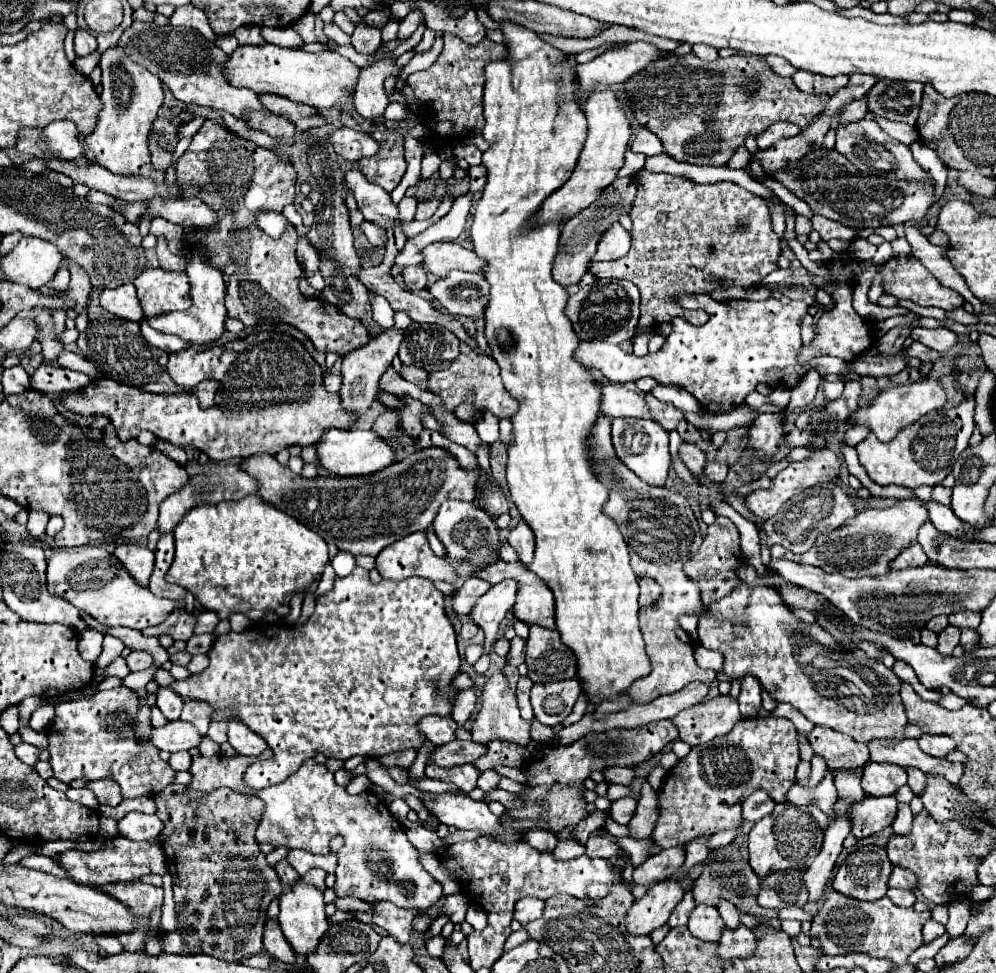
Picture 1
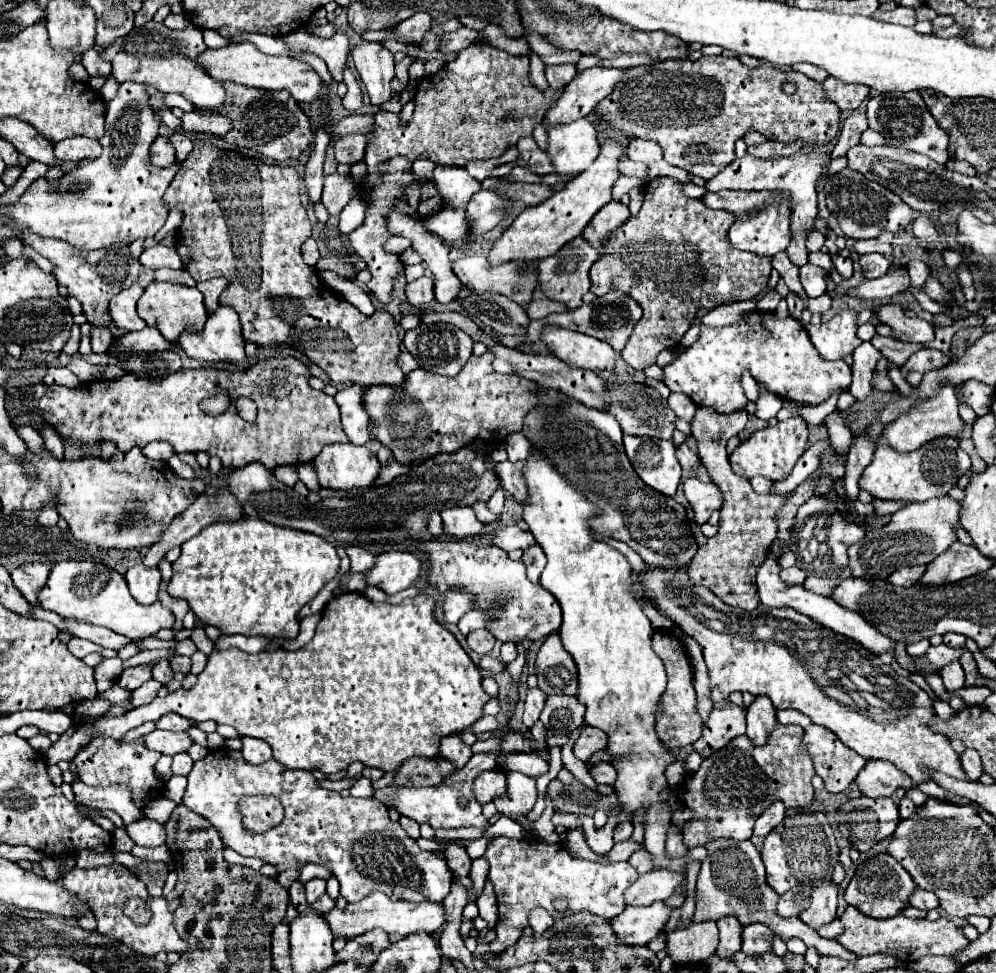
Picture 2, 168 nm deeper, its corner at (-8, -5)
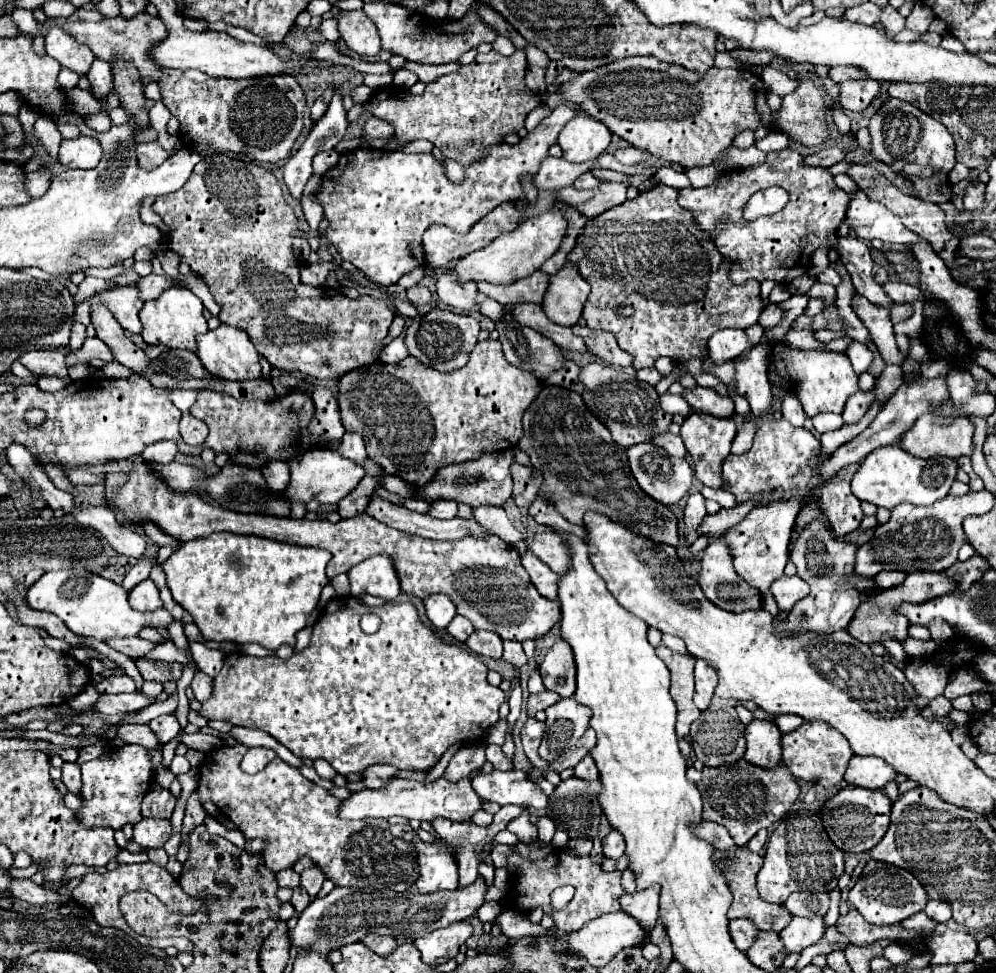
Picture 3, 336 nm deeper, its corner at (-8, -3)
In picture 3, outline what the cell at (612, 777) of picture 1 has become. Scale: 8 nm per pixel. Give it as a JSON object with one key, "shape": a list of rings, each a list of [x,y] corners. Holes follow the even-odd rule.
{"shape":[[[586,755],[576,767],[574,767],[574,775],[580,777],[580,779],[586,779],[586,781],[596,781],[600,777],[598,773],[598,767],[594,763],[594,759],[590,755]]]}

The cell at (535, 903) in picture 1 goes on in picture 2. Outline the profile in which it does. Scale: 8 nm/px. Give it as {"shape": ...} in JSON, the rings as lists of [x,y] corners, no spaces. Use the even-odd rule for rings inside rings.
{"shape":[[[534,909],[530,913],[530,927],[534,931],[546,931],[552,923],[554,923],[554,919],[544,909]]]}

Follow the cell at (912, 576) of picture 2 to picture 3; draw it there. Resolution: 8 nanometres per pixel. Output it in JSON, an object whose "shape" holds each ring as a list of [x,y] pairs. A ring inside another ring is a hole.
{"shape":[[[882,571],[874,577],[874,581],[878,583],[880,589],[892,589],[896,585],[900,585],[906,579],[906,573],[902,571]]]}

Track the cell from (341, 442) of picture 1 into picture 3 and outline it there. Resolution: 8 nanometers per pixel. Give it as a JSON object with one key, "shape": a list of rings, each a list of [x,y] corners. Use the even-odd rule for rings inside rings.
{"shape":[[[324,447],[310,449],[310,453],[294,457],[294,461],[288,461],[288,465],[290,465],[292,479],[290,479],[290,485],[284,491],[284,495],[290,501],[302,501],[302,503],[308,503],[310,499],[316,499],[320,503],[334,505],[340,499],[344,499],[348,493],[352,493],[356,489],[356,485],[362,481],[362,477],[366,475],[362,465],[342,457],[338,451],[330,451],[330,449],[324,449]]]}

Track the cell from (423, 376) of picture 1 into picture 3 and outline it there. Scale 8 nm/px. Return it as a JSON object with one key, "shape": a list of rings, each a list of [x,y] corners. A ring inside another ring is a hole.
{"shape":[[[396,337],[392,343],[388,343],[382,351],[380,351],[380,361],[382,363],[400,363],[402,359],[406,359],[410,353],[406,349],[406,343],[402,337]]]}

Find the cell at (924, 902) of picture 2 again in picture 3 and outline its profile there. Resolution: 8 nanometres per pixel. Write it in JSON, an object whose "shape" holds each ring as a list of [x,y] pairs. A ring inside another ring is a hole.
{"shape":[[[930,899],[928,903],[926,903],[926,909],[924,909],[924,913],[928,915],[928,917],[932,917],[934,921],[948,921],[950,917],[952,917],[952,913],[950,913],[950,905],[946,903],[946,901],[934,901],[934,899]]]}

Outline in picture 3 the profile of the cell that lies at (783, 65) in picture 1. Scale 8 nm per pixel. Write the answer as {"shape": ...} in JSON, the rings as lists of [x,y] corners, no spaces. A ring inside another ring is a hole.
{"shape":[[[832,67],[828,71],[828,77],[836,83],[842,83],[846,79],[866,79],[862,75],[862,69],[856,69],[856,67]]]}

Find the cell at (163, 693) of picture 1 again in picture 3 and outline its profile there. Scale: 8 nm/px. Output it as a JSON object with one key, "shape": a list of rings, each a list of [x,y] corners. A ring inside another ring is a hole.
{"shape":[[[160,715],[160,717],[152,719],[148,725],[154,729],[154,733],[158,733],[158,737],[160,737],[162,743],[168,743],[180,731],[180,725],[178,725],[178,721],[176,721],[174,715]]]}

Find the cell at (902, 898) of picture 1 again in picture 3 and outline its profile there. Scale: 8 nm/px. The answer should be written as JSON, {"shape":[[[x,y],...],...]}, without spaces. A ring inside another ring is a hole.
{"shape":[[[916,913],[916,915],[912,915],[912,917],[908,917],[906,921],[902,921],[900,923],[902,927],[906,927],[906,929],[920,929],[920,931],[924,931],[924,933],[928,933],[928,931],[932,931],[934,927],[936,927],[936,921],[934,919],[930,919],[926,913]]]}

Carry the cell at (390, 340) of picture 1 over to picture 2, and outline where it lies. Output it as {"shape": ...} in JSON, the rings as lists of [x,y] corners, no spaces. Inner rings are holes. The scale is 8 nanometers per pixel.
{"shape":[[[350,385],[348,389],[338,391],[334,397],[342,411],[344,433],[354,445],[364,445],[370,439],[368,415],[366,415],[366,409],[362,407],[362,391],[364,389],[360,385]]]}

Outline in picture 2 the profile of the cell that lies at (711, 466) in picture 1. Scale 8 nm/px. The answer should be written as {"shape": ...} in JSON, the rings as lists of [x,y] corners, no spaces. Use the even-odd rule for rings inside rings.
{"shape":[[[686,479],[684,481],[684,495],[688,503],[692,505],[694,517],[698,525],[704,525],[712,511],[722,507],[722,493],[714,483],[702,483],[698,479]]]}

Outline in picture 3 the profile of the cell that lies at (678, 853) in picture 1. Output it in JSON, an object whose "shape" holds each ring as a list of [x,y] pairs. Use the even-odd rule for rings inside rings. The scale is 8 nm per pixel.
{"shape":[[[652,885],[650,889],[644,891],[624,893],[620,897],[620,909],[636,917],[646,929],[652,929],[658,919],[658,899],[660,899],[660,889],[658,885]]]}

